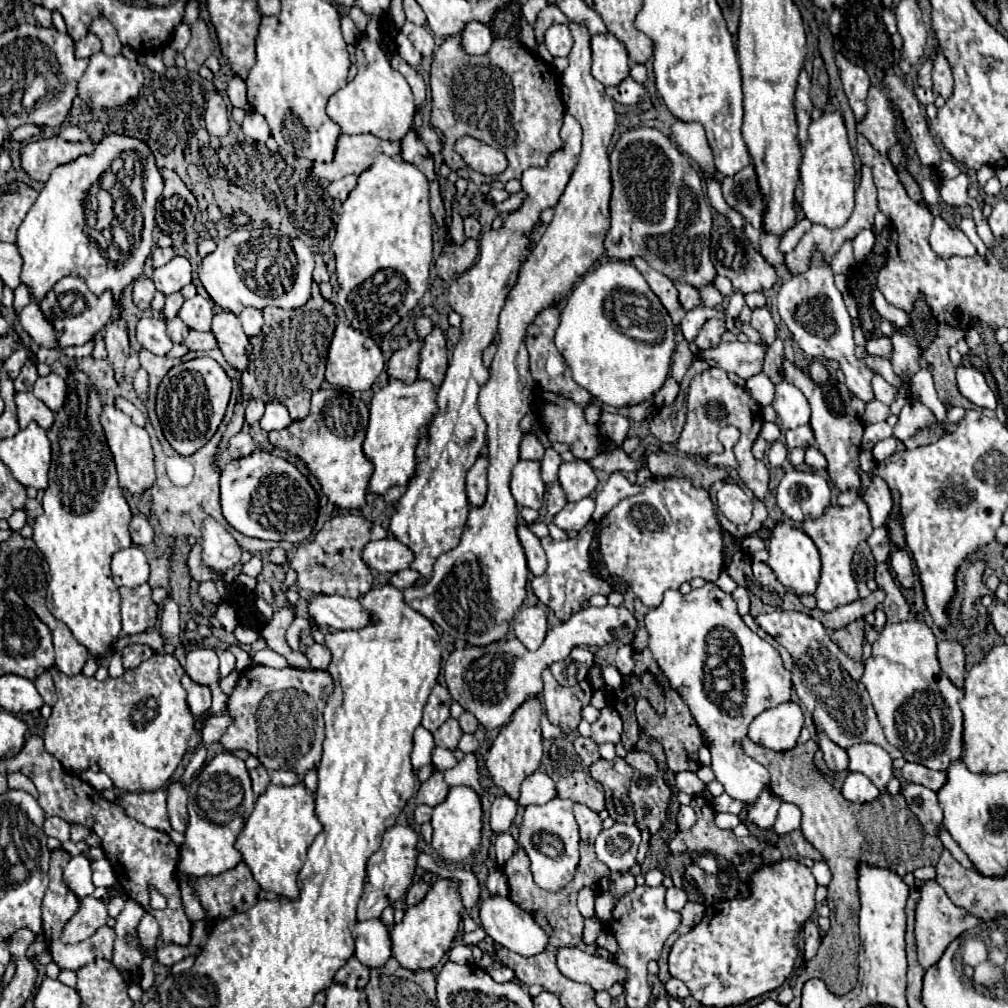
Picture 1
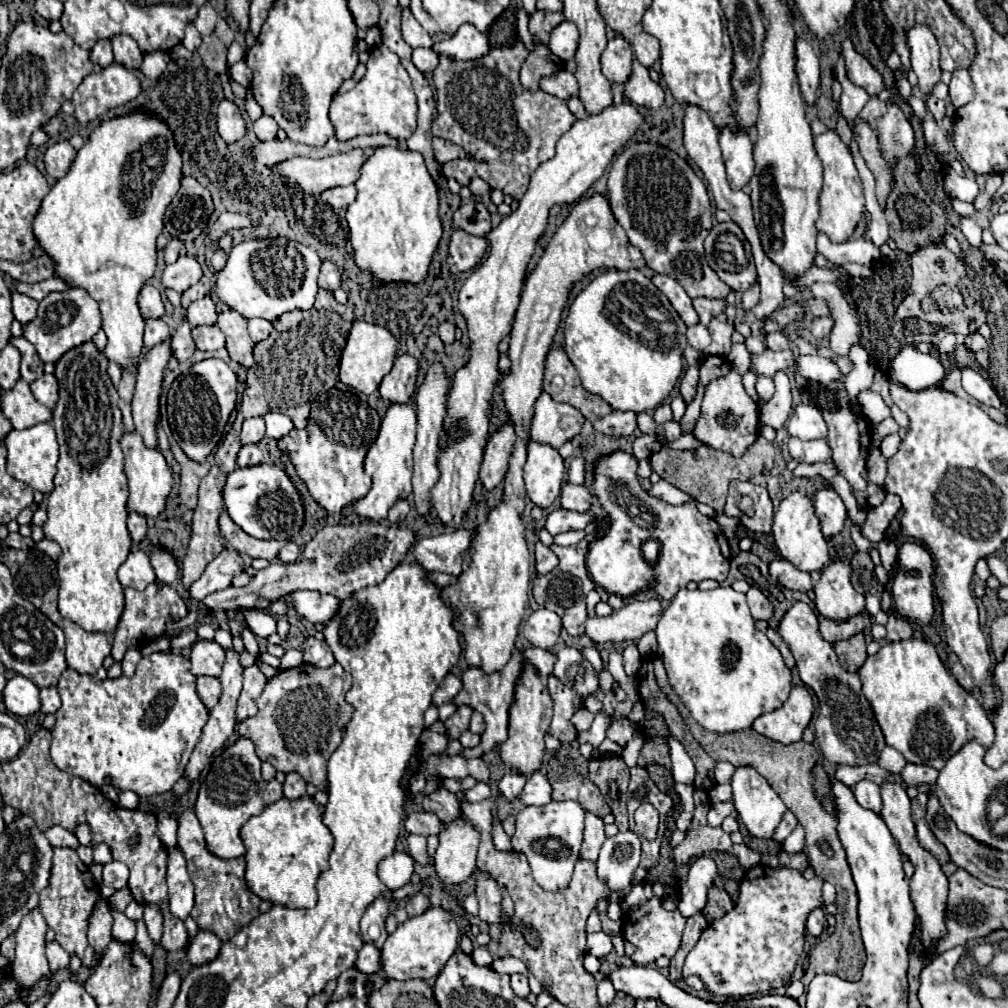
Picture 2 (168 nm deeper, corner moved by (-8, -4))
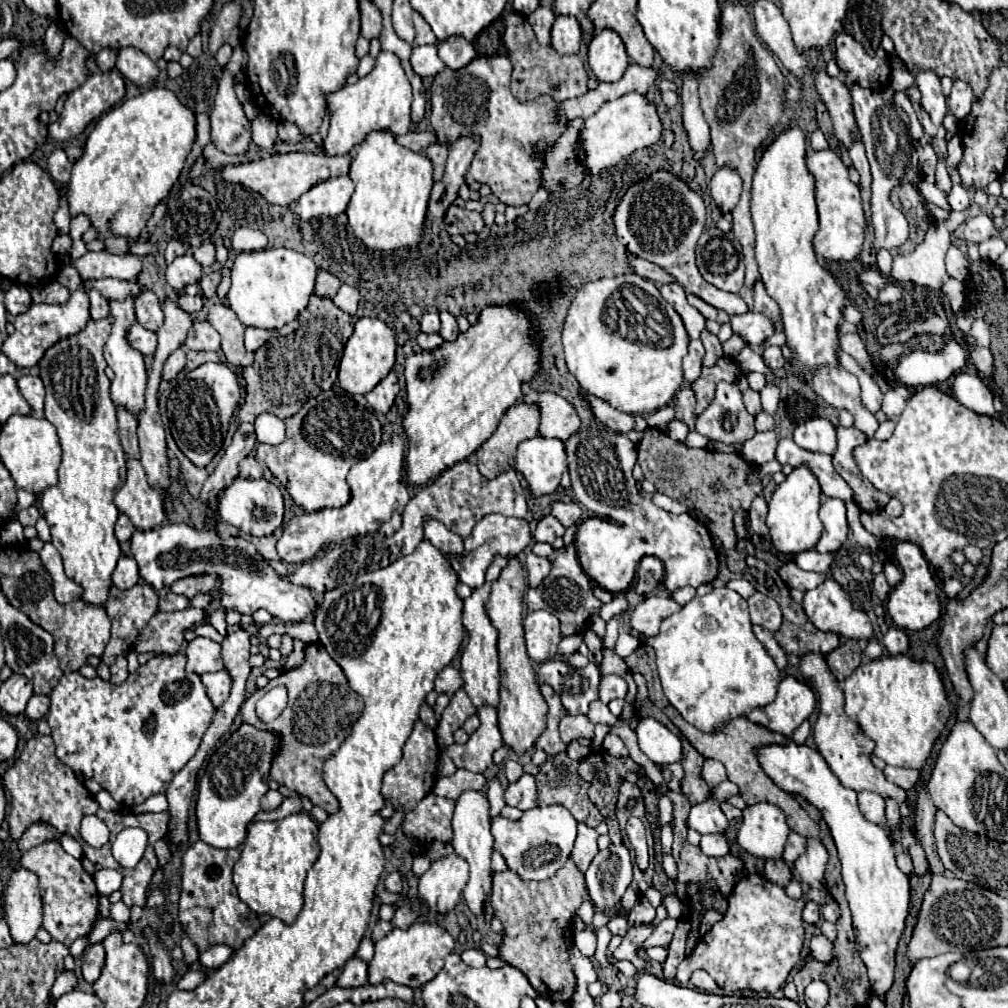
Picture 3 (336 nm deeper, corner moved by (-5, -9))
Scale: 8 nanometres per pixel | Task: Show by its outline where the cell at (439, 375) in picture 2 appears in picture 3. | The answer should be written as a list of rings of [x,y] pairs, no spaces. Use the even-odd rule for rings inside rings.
[[[425,521],[425,539],[429,539],[441,553],[447,553],[447,555],[455,555],[455,557],[461,557],[463,555],[463,539],[449,531],[443,523],[439,521]]]

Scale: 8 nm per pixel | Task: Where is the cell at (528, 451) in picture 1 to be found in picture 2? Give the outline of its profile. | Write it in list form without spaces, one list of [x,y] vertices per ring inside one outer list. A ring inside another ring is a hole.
[[[542,392],[536,402],[536,412],[532,420],[530,440],[538,444],[548,444],[560,448],[566,440],[572,440],[586,422],[584,414],[570,404],[554,402],[546,392]]]

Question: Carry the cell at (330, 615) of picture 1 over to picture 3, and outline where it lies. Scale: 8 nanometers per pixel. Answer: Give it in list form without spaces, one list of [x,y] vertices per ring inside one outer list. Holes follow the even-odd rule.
[[[169,523],[151,531],[135,531],[129,539],[129,553],[137,561],[141,579],[157,591],[171,587],[179,579],[207,573],[221,579],[219,605],[225,611],[251,615],[263,607],[285,623],[297,623],[317,609],[317,601],[307,587],[293,585],[289,579],[281,577],[261,557],[255,545],[239,535],[223,539],[213,529],[195,529],[193,525],[185,523]]]

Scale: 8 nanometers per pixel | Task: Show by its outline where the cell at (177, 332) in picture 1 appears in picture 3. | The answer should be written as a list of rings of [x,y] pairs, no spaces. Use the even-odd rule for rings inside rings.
[[[177,349],[175,353],[169,355],[169,359],[165,361],[165,367],[163,367],[163,373],[161,373],[161,379],[163,381],[171,381],[177,377],[177,373],[185,367],[185,351],[183,349]]]

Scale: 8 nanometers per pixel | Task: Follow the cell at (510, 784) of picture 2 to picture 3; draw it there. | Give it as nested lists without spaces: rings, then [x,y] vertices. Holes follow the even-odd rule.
[[[507,761],[505,763],[505,777],[507,777],[507,781],[509,783],[513,783],[513,781],[517,781],[517,777],[521,777],[521,773],[523,773],[523,767],[517,763],[517,761]]]

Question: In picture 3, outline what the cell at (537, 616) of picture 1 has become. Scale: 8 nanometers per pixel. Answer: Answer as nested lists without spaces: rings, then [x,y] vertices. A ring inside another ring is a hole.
[[[531,611],[525,621],[525,643],[527,653],[535,663],[549,661],[557,655],[557,645],[561,641],[559,619],[549,611]]]

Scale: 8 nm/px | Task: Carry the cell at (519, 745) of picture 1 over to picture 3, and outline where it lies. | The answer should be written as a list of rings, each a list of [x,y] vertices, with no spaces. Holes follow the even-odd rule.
[[[509,557],[509,563],[503,567],[499,579],[491,583],[491,593],[487,599],[487,617],[493,627],[499,631],[497,649],[499,649],[499,671],[501,671],[501,703],[497,707],[499,713],[499,729],[505,745],[509,745],[517,753],[525,753],[533,749],[537,737],[545,731],[547,721],[547,705],[539,691],[535,671],[531,667],[531,659],[525,651],[523,639],[523,593],[525,593],[525,571],[517,557]]]

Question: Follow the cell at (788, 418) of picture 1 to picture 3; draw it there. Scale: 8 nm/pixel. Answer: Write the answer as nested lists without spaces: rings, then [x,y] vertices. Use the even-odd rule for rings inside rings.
[[[807,419],[801,423],[795,433],[793,441],[807,451],[815,453],[829,453],[833,455],[837,451],[837,437],[835,437],[835,425],[829,419]]]

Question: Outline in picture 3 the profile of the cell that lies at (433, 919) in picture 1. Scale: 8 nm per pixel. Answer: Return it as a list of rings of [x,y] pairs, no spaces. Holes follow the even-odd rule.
[[[413,923],[409,929],[393,929],[387,937],[375,943],[375,957],[369,963],[369,983],[377,985],[387,979],[407,985],[407,987],[421,987],[431,981],[443,967],[445,957],[453,951],[455,941],[453,937],[435,923]]]

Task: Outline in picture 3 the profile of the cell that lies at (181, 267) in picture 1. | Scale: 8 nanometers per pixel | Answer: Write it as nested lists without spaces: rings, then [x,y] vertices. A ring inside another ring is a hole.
[[[181,255],[171,265],[167,265],[167,285],[175,291],[181,291],[187,285],[197,283],[201,277],[201,265],[195,261],[193,255]]]

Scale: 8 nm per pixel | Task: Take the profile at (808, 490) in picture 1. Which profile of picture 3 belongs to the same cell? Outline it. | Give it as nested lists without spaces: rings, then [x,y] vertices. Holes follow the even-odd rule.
[[[823,497],[819,517],[823,523],[823,533],[815,545],[815,551],[819,553],[835,553],[839,551],[849,533],[849,525],[845,519],[845,503],[841,499]]]

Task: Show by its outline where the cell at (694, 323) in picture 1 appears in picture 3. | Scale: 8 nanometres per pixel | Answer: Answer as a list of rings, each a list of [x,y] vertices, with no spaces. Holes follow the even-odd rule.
[[[689,341],[689,353],[683,359],[683,373],[685,373],[685,381],[693,383],[699,375],[701,375],[701,361],[703,361],[705,349],[701,345],[701,341]]]

